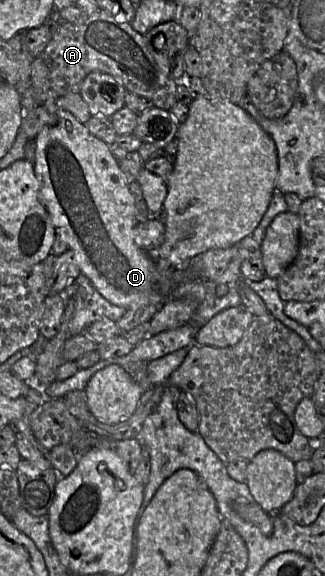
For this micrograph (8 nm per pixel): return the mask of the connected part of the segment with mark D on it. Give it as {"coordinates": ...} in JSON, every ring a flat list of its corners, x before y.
{"coordinates":[[58,109,58,122,44,127,34,138,36,144,33,162,36,176,41,182,39,200,46,209,55,232,73,251,74,259,82,274,86,275,98,292,110,303,124,309,137,309,150,303,168,299,171,289,183,281,205,278,215,284,237,283,242,279,241,264,247,257,247,250,237,245,210,249,190,258,173,271,159,271,155,261,135,241,136,218,135,199,129,190,124,173,114,158,110,146,90,133,72,113]]}

